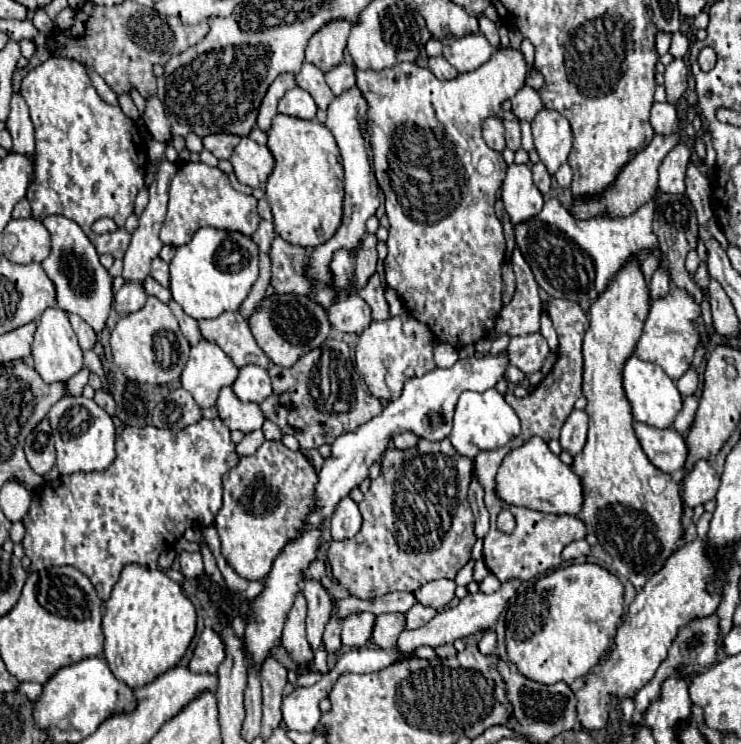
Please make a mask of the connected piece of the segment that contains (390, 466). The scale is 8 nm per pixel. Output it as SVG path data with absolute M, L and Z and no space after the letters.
M448 438L440 442L420 440L414 448L396 450L388 448L382 454L380 476L372 480L370 490L358 504L362 514L362 528L354 538L332 542L328 562L332 574L340 584L350 588L356 598L376 598L388 592L414 592L426 582L448 578L454 580L456 572L468 562L470 550L476 542L474 516L468 502L468 488L472 480L472 460L458 454Z

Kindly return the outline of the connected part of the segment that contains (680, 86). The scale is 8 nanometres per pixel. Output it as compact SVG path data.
M674 58L666 70L664 70L664 86L666 86L666 94L668 94L668 102L676 104L684 90L686 90L686 80L688 80L688 68L684 64L682 58Z

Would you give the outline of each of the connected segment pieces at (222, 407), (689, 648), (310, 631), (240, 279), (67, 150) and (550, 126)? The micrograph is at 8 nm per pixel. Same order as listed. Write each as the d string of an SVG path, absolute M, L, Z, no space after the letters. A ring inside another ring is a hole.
M224 386L218 394L218 416L220 420L230 428L230 430L242 430L242 432L252 432L256 428L262 428L264 424L264 414L258 404L246 404L236 398L230 386Z
M716 614L706 616L706 618L692 620L688 626L684 626L684 628L678 632L676 640L672 642L672 648L670 648L670 652L668 652L668 658L660 664L656 676L636 694L636 700L634 700L634 704L636 704L636 716L640 716L640 714L650 706L650 702L658 698L658 694L660 694L660 684L662 684L678 666L682 666L682 668L684 668L684 674L690 676L690 674L698 674L698 672L704 670L706 666L714 664L714 662L718 660L716 640L718 640L718 616L716 616Z
M308 580L304 584L302 592L308 600L306 638L310 642L310 648L316 652L322 646L322 634L324 634L326 622L330 620L330 614L332 614L332 598L316 580Z
M208 226L200 228L188 244L176 248L169 264L172 298L196 320L216 318L222 312L238 310L258 278L258 262L258 244L250 236Z
M50 56L44 64L28 72L20 94L28 104L36 134L36 176L26 194L32 216L42 220L48 214L62 214L84 230L98 254L124 258L130 244L124 222L134 212L134 200L144 188L146 172L146 146L136 124L120 106L112 106L96 94L78 60ZM104 216L118 224L118 232L92 232L92 224Z
M544 108L532 120L532 134L540 160L546 164L548 172L554 174L568 160L572 148L572 130L568 120L560 112Z

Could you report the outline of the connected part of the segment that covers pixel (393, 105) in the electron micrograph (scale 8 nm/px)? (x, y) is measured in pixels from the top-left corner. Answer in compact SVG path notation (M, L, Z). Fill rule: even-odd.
M502 48L498 50L484 66L480 66L474 72L468 74L458 74L454 80L438 80L428 68L420 68L414 62L400 62L392 68L386 70L354 70L356 72L356 86L362 90L362 96L368 102L368 112L366 112L366 136L372 148L372 168L378 180L378 186L382 188L386 196L386 216L390 220L390 236L388 236L388 256L384 260L384 270L386 270L386 284L396 290L396 294L402 298L406 310L418 320L424 322L432 334L436 336L438 342L446 342L454 348L462 348L466 344L474 344L480 338L486 338L494 330L494 322L498 318L498 312L502 308L502 276L500 268L504 262L504 234L502 234L502 224L496 218L494 204L496 204L496 192L504 180L506 174L506 162L502 160L502 154L496 150L488 148L488 144L482 138L482 122L490 116L500 116L502 114L502 104L504 100L512 100L514 94L526 86L526 80L534 72L534 66L524 60L524 54L514 48ZM482 158L492 160L494 172L490 174L480 174L478 164Z

